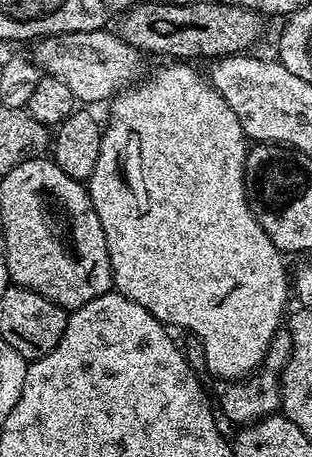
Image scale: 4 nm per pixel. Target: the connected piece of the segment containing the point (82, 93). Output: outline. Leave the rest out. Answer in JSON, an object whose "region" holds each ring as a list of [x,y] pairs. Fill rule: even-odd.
{"region":[[[106,28],[43,36],[33,48],[32,59],[43,73],[60,78],[60,82],[68,82],[68,90],[72,90],[75,101],[82,103],[83,100],[86,106],[94,106],[90,104],[98,104],[101,100],[109,101],[143,75],[143,53],[128,46],[117,31]]]}

